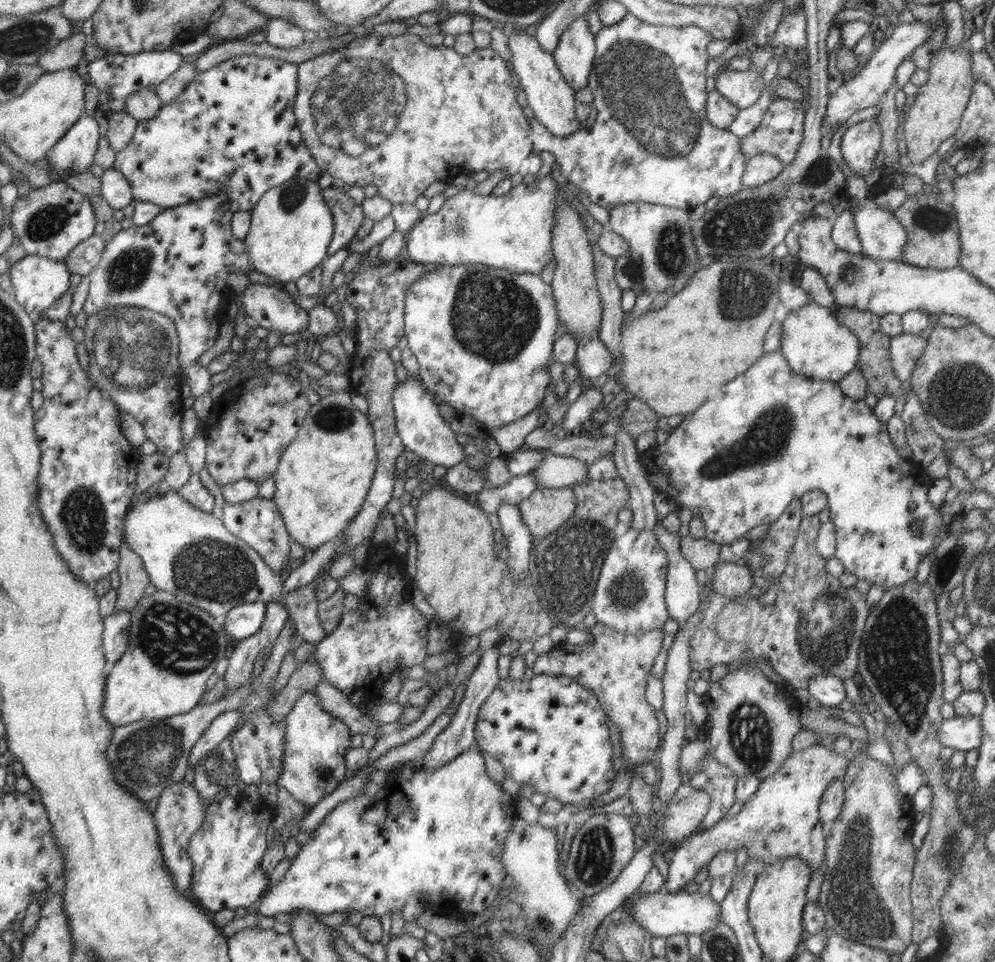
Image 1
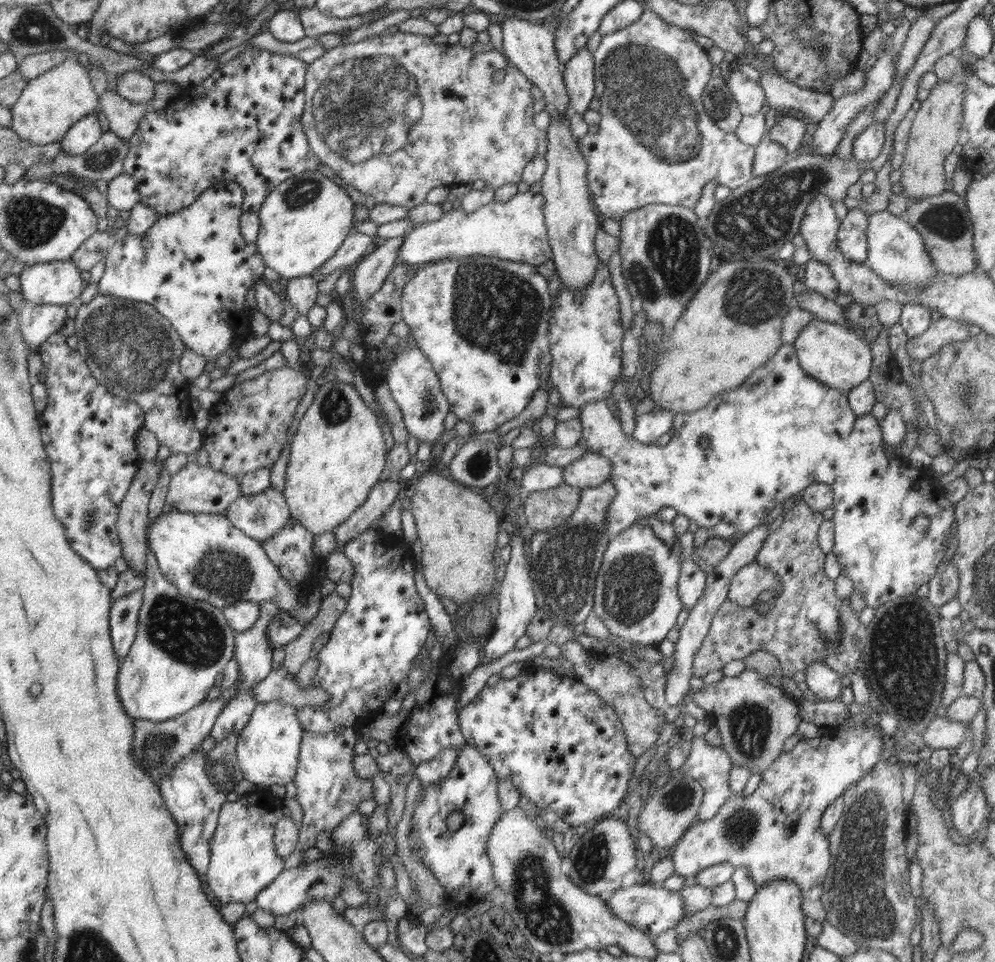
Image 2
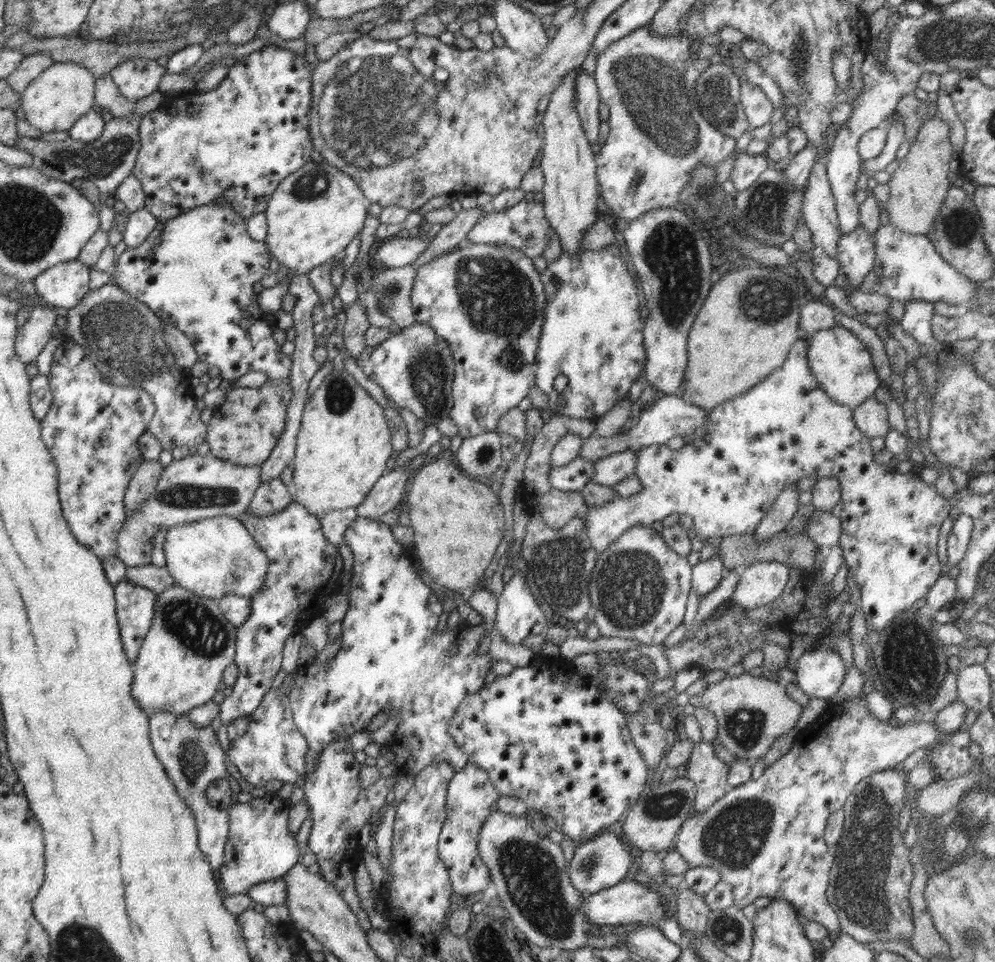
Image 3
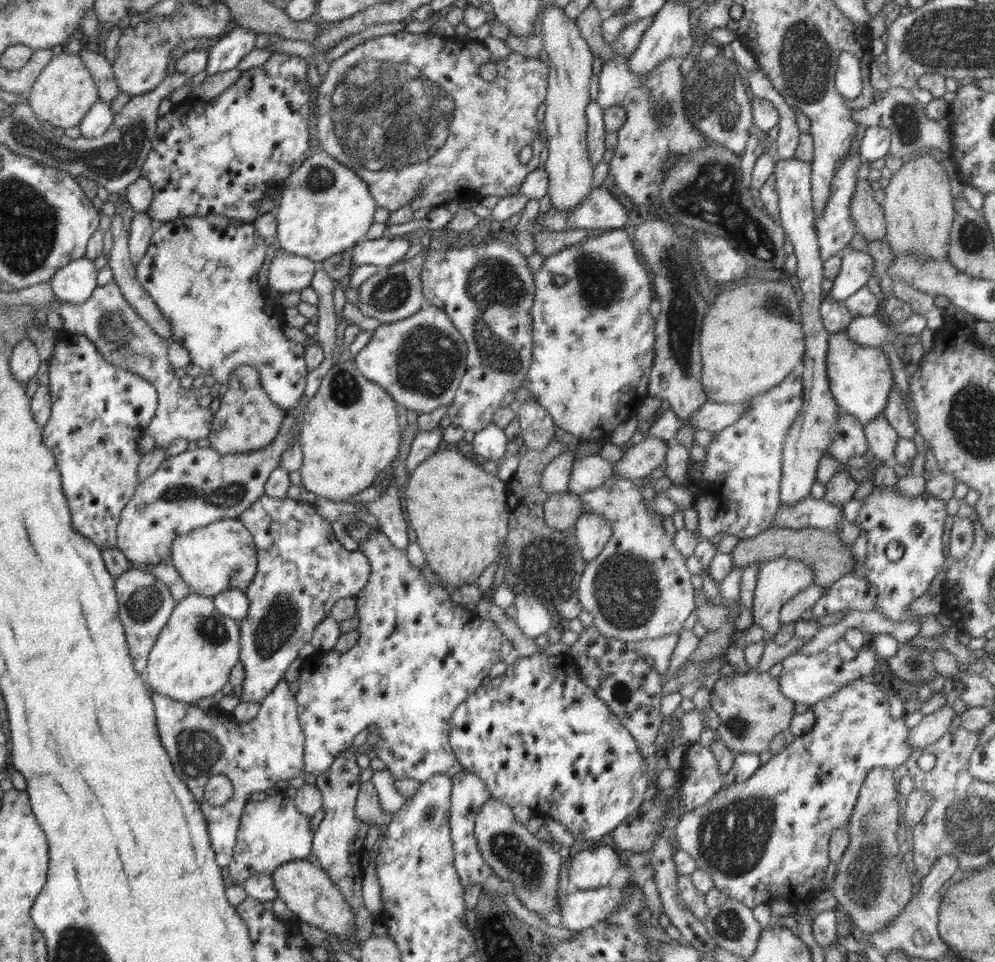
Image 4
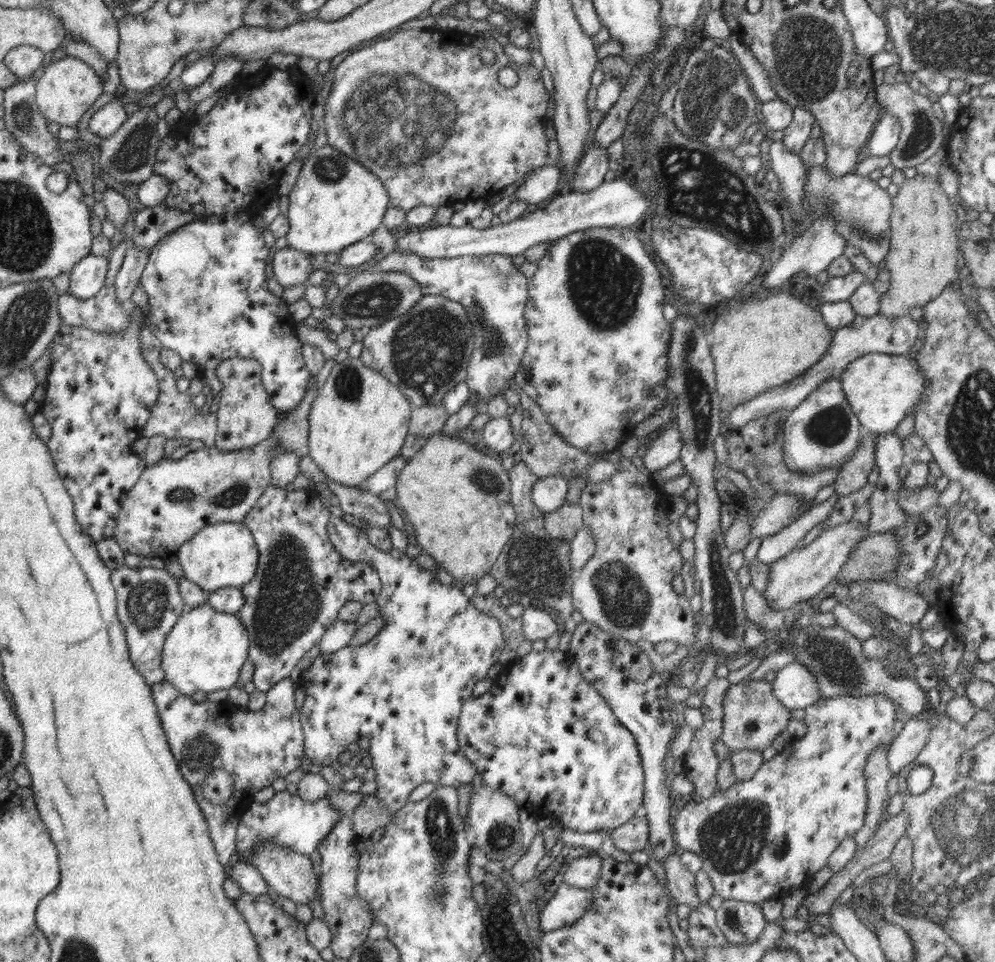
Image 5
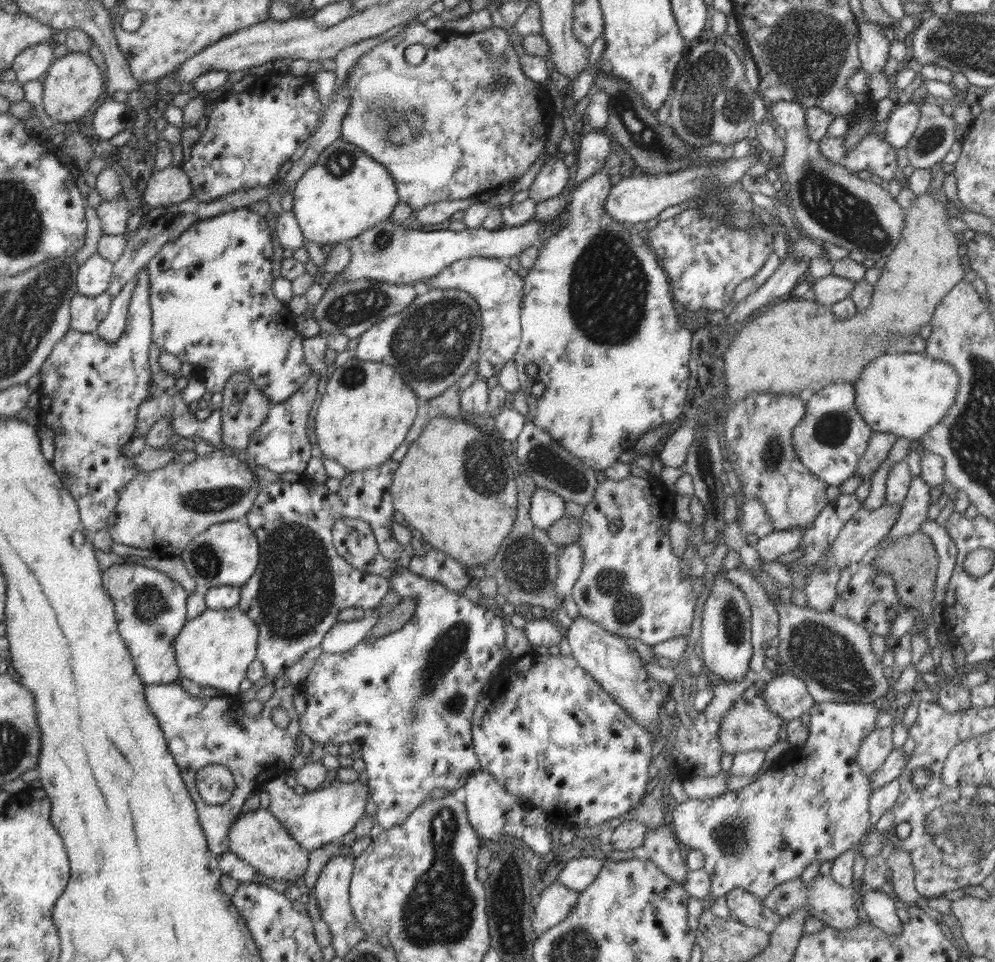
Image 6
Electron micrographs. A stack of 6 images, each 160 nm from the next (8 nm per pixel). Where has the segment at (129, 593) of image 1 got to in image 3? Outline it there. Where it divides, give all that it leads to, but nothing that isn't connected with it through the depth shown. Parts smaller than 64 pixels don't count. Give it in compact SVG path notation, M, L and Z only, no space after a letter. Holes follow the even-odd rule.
M143 460L138 465L125 490L123 503L127 515L137 510L154 494L162 471L163 466L159 461Z

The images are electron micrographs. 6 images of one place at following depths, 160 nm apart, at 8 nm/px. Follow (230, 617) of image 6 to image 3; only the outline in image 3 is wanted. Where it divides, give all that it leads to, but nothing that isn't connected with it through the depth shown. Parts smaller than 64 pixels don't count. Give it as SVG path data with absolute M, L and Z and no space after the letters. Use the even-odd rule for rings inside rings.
M179 585L171 586L158 593L154 606L152 628L142 642L138 656L132 663L132 697L148 715L156 711L170 711L174 714L186 714L196 706L213 700L218 684L223 680L223 672L235 659L235 639L237 628L234 627L218 606L218 600L195 596L186 592Z

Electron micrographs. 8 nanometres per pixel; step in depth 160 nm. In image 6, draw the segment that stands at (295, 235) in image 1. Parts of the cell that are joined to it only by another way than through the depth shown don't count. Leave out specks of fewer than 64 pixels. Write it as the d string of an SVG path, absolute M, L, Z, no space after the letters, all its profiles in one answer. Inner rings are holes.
M343 139L336 140L323 150L316 163L300 177L292 193L293 208L291 212L300 226L303 237L306 242L317 242L320 247L325 244L331 246L338 243L345 244L361 232L388 219L396 204L399 203L395 182L386 168L374 161L362 149L354 144L346 143Z

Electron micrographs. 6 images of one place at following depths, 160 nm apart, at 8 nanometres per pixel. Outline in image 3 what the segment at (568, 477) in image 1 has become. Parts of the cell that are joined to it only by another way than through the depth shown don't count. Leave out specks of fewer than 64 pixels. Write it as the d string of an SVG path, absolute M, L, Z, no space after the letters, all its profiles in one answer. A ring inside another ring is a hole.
M632 450L596 459L593 461L595 475L591 481L604 486L612 486L623 478L632 476L636 459L637 454Z

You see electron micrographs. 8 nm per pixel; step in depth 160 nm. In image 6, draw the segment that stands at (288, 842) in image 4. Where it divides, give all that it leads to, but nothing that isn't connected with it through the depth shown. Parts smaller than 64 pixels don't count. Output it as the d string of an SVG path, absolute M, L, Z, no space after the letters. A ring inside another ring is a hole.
M281 774L269 780L263 784L262 792L268 793L270 797L267 809L284 825L290 837L308 852L337 843L346 834L353 832L356 821L367 812L369 787L360 783L360 780L349 783L338 777L332 781L330 787L300 795L286 784L286 777L287 774Z

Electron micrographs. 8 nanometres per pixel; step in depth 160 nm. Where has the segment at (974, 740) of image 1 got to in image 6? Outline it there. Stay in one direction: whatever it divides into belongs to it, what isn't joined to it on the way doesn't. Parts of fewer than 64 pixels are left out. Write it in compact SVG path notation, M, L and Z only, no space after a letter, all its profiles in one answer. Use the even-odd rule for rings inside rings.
M820 702L809 711L810 726L808 727L808 739L802 747L792 747L786 751L773 765L763 772L756 780L744 785L741 789L735 791L728 790L724 794L714 798L705 799L688 799L681 804L674 804L674 808L670 816L673 818L672 829L675 833L677 841L685 850L702 851L705 856L705 867L703 868L710 876L711 887L709 897L704 900L704 909L711 908L711 902L714 899L725 897L728 892L734 888L743 888L750 894L754 894L758 899L764 899L778 885L784 885L790 880L799 878L801 874L814 862L826 862L826 860L834 860L840 856L845 850L856 849L859 844L864 841L866 834L869 832L870 811L869 800L873 793L870 786L870 778L863 774L858 764L858 749L860 743L875 729L876 719L880 711L871 704L842 704L840 702Z

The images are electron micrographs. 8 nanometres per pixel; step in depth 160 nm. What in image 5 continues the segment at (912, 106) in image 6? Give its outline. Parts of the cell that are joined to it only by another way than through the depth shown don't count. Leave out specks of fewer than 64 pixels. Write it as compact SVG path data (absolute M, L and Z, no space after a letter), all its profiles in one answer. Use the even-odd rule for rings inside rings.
M882 114L871 133L865 149L865 156L883 157L899 146L902 127L894 115Z

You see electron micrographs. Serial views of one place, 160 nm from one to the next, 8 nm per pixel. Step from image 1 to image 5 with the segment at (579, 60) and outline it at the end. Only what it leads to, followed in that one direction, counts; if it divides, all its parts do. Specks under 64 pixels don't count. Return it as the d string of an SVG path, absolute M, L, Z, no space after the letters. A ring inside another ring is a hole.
M590 147L586 149L576 169L572 191L588 192L598 188L605 181L608 166L607 150Z

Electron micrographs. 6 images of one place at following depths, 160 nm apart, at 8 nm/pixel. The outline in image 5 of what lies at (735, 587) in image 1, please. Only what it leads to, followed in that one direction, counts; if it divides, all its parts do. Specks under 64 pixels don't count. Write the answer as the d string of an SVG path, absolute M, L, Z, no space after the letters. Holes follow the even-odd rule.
M863 522L842 523L831 529L824 529L807 546L799 546L784 558L770 565L770 579L763 596L774 611L797 607L799 602L808 601L830 584L850 558L853 548L869 534Z

